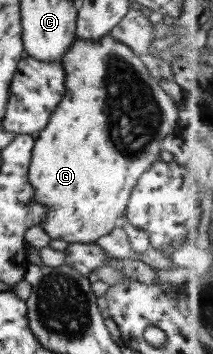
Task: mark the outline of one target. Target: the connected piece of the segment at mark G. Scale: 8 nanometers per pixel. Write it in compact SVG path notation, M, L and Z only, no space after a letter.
M109 34L99 37L97 40L83 40L74 38L69 43L68 49L61 57L61 66L64 72L64 93L56 107L52 110L46 125L38 132L38 137L33 141L31 156L27 172L28 183L32 187L32 200L46 207L46 216L39 225L44 233L52 240L62 240L68 244L94 244L99 237L102 237L119 225L124 215L128 197L142 173L146 173L148 166L159 159L159 151L162 149L170 135L174 134L177 127L177 103L174 94L165 93L156 79L152 78L142 62L127 45L116 41Z

